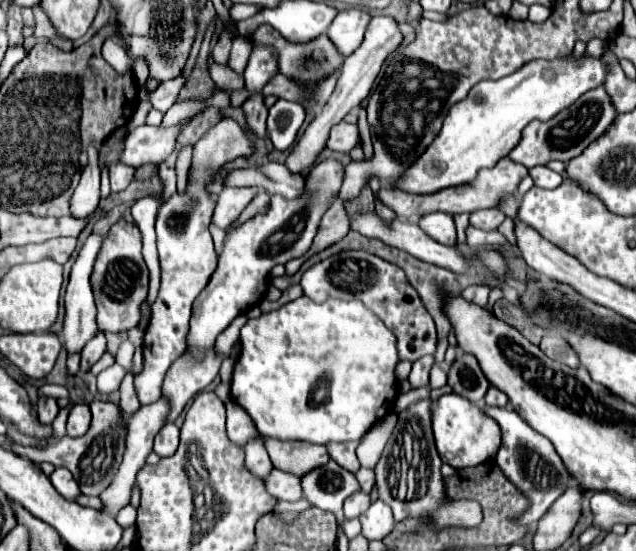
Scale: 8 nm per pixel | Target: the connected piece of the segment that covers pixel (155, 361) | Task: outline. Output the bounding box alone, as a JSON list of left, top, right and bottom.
[135,118,255,404]

